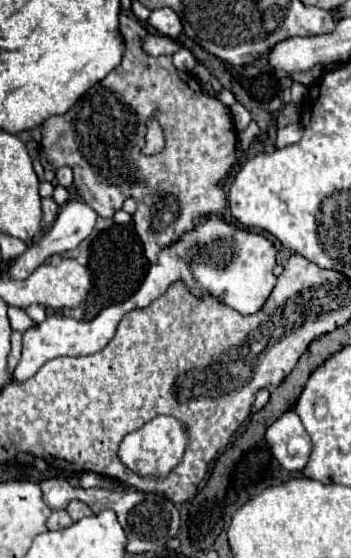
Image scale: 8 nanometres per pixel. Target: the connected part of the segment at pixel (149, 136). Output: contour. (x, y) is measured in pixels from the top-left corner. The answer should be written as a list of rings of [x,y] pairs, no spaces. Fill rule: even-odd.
[[[156,122],[148,124],[148,132],[146,132],[146,146],[144,152],[146,154],[156,154],[164,148],[164,132]]]

